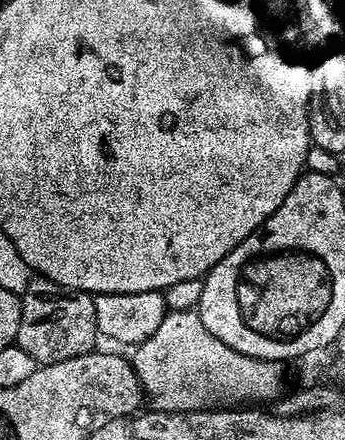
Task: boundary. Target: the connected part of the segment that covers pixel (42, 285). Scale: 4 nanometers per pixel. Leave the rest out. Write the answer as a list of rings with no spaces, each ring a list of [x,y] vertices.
[[[47,279],[29,280],[20,298],[22,303],[22,324],[18,327],[16,344],[27,351],[40,365],[62,363],[62,359],[74,359],[86,355],[97,348],[98,334],[95,325],[95,296],[82,293],[78,289],[64,289],[58,283]]]

